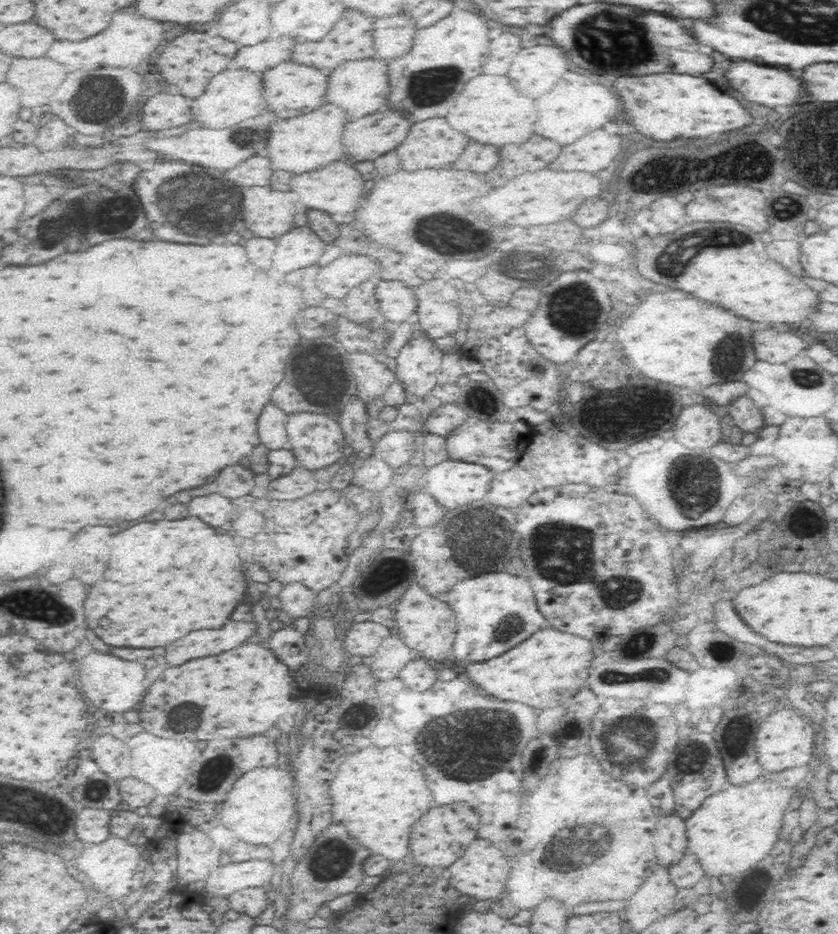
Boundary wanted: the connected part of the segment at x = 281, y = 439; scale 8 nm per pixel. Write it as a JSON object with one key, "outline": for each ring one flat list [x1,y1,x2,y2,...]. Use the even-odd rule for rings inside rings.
{"outline":[[274,404,264,406,260,420,258,420,260,442,270,450,284,448,284,444,286,444,284,424,286,424,286,414,278,406,274,406]]}

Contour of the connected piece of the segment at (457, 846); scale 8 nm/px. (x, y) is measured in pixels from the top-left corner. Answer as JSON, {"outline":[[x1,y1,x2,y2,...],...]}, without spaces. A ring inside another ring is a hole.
{"outline":[[464,802,432,808,410,832,410,852,414,860,422,866,450,866,478,838,474,836,474,830,472,830,474,824,476,824,474,810],[458,832,464,832,464,834,458,834]]}

